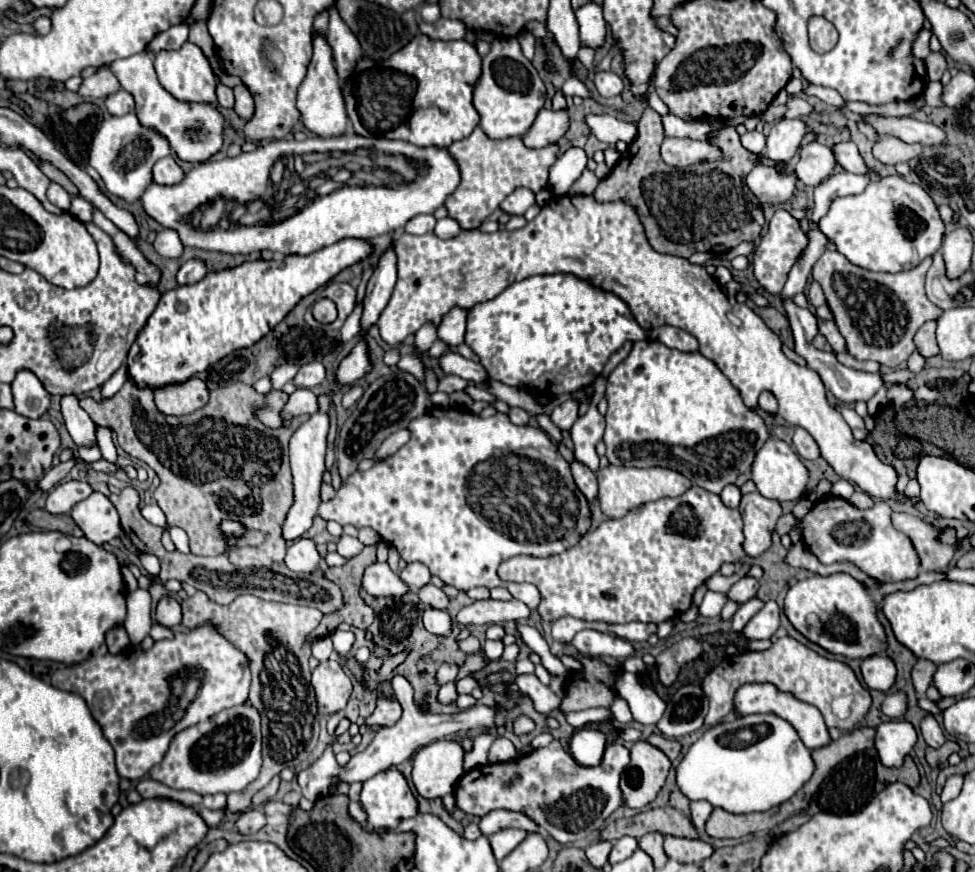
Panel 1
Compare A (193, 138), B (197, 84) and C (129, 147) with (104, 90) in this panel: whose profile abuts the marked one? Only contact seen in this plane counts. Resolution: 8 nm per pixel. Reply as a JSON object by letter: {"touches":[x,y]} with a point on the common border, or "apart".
{"A":{"touches":[115,76]},"B":"apart","C":"apart"}

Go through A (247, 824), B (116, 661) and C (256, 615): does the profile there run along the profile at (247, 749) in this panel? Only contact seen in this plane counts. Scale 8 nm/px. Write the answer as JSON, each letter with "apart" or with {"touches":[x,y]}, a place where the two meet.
{"A":"apart","B":{"touches":[188,727]},"C":{"touches":[261,749]}}

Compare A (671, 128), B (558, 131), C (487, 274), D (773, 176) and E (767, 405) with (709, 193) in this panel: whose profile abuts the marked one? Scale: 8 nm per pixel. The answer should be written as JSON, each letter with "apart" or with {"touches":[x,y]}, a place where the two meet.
{"A":{"touches":[662,126]},"B":"apart","C":{"touches":[642,224]},"D":{"touches":[749,188]},"E":"apart"}

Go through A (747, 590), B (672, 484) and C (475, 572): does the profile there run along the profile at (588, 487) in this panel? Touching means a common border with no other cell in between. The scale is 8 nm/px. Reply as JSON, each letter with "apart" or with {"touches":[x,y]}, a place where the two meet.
{"A":"apart","B":{"touches":[597,483]},"C":{"touches":[577,485]}}

